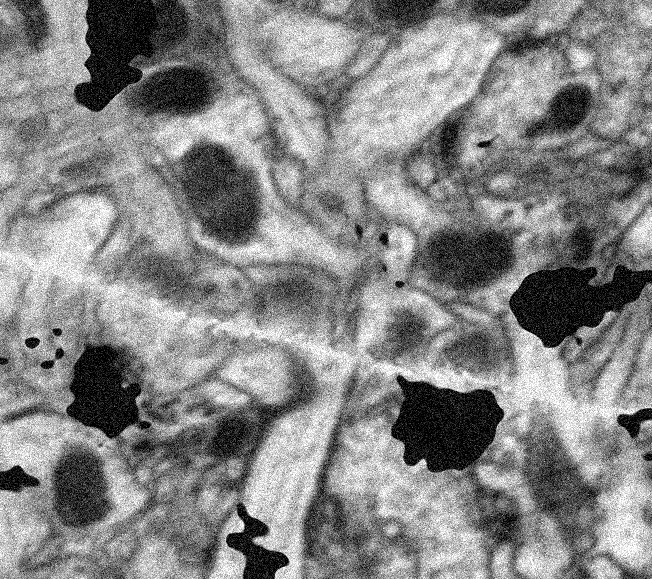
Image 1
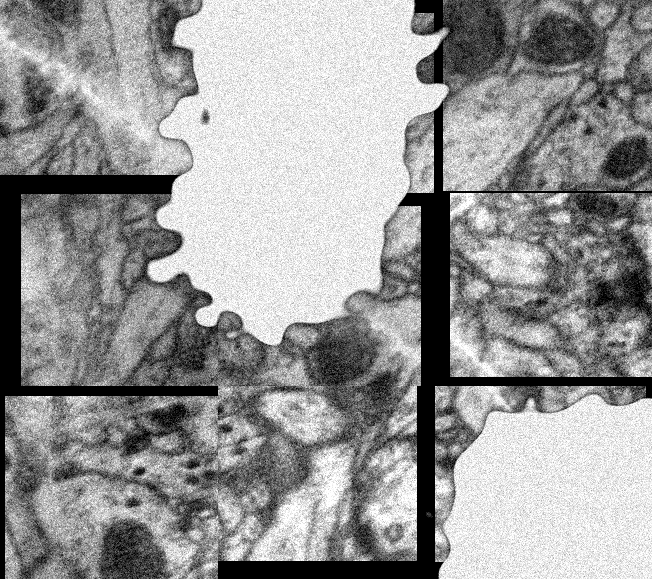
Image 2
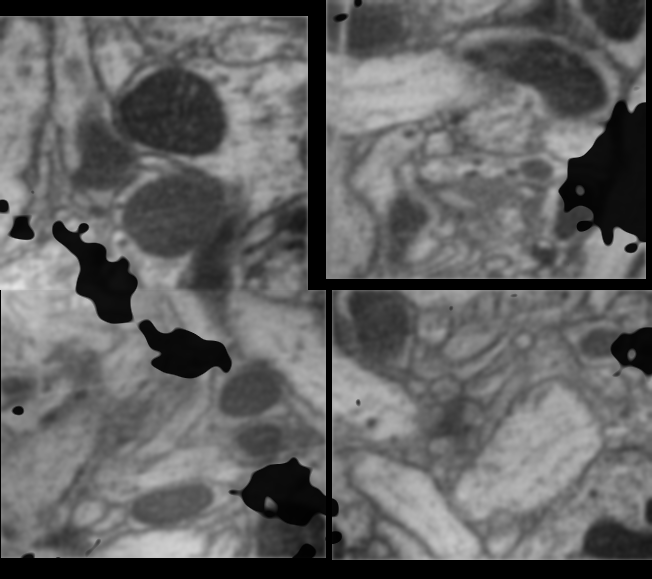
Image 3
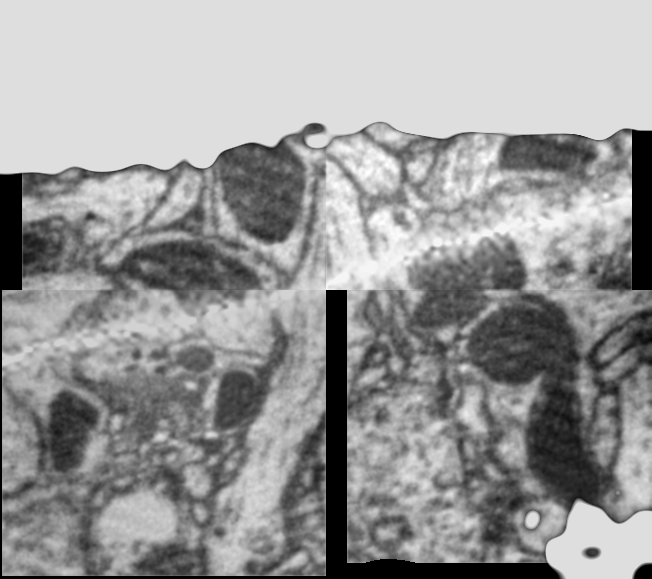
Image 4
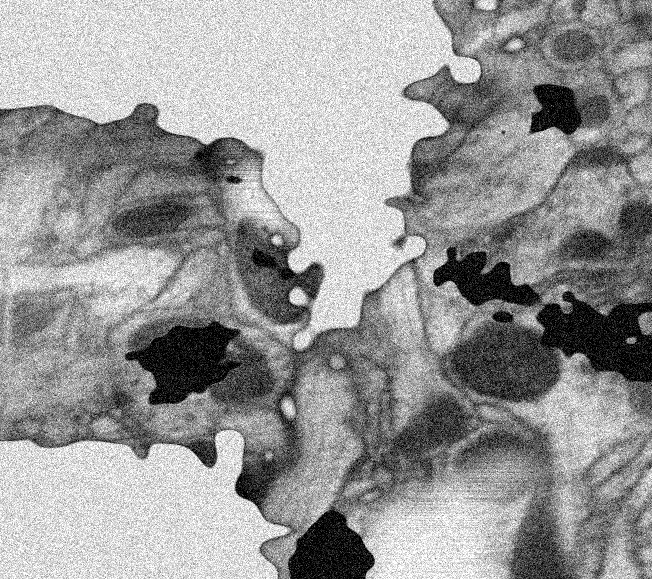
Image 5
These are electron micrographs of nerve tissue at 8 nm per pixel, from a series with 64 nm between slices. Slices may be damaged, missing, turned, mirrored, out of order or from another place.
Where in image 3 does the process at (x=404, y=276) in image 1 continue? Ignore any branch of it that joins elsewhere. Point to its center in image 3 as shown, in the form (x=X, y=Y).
(x=118, y=52)

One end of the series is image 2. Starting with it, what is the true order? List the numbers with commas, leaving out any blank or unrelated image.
2, 1, 5, 4, 3

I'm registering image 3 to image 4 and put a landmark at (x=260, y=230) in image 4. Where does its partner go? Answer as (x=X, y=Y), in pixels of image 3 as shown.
(x=610, y=30)

